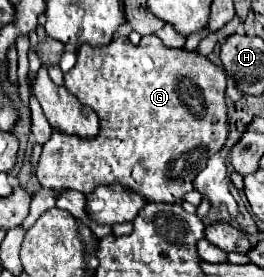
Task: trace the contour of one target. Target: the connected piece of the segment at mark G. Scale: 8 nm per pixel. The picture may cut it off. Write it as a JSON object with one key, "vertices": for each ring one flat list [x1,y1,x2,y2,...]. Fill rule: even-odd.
{"vertices":[[155,34,143,36,137,46,125,36,117,36,111,44,101,48,83,44,77,52,75,68,65,74,65,88,97,112,101,132,93,140,83,140,53,130,51,140,43,146,37,166,41,190,32,197,29,214,21,222,21,228,27,232,43,213,55,207,57,196,65,190,89,194,101,184,119,182,143,194,149,202,175,204,183,200,183,196,193,190,193,180,199,170,203,170,209,156,219,152,227,140,229,118,225,104,225,82,225,72,205,56,183,48,167,48]]}

